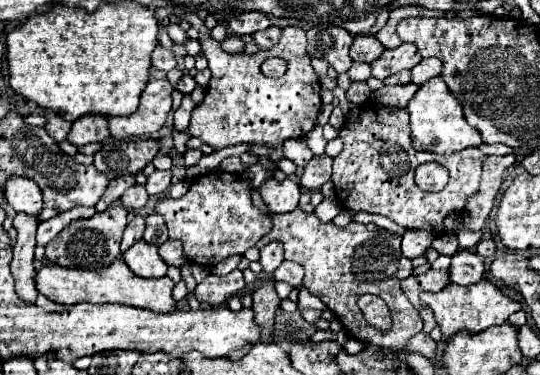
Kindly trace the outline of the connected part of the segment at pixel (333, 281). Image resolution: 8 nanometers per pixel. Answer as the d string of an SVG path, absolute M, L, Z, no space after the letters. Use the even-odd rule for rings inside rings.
M301 208L284 214L267 212L267 216L271 218L273 228L257 242L257 246L261 248L273 238L281 240L285 244L285 260L299 262L305 268L303 286L313 296L321 298L321 302L341 320L351 338L361 344L403 350L407 340L421 332L423 320L401 290L401 280L413 270L411 260L401 252L401 236L385 228L375 228L375 224L349 222L343 228L335 224L321 224L315 214L305 214ZM363 294L375 294L387 302L393 320L389 330L381 332L367 326L367 320L357 306L357 298Z

